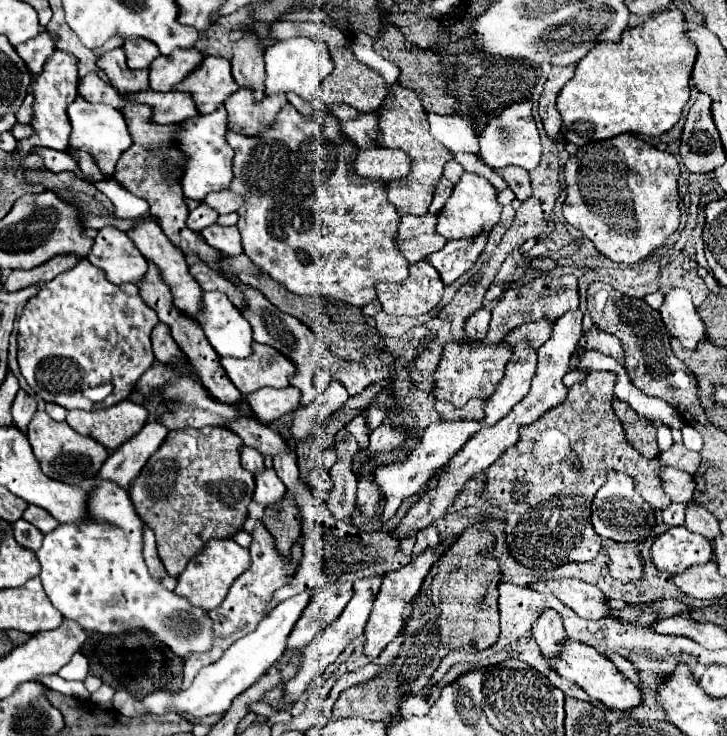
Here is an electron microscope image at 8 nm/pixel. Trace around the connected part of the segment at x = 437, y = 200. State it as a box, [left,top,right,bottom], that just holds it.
[430,176,452,214]

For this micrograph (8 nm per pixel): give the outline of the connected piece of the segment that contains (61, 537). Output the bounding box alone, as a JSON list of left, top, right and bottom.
[36,482,214,658]

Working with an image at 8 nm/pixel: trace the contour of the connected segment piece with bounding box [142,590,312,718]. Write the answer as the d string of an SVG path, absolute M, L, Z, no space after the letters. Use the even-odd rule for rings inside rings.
M304 590L304 592L296 594L296 596L292 596L292 598L284 600L284 602L280 602L280 604L258 624L258 628L256 628L254 632L250 632L250 634L246 634L244 638L236 640L236 642L224 652L224 656L222 656L218 662L214 662L214 664L202 668L188 690L178 692L178 694L152 692L152 694L148 694L148 696L142 700L144 706L150 708L150 712L154 712L154 714L164 714L164 708L166 708L166 712L170 712L170 708L174 708L174 710L184 710L184 712L188 712L188 714L192 714L192 716L196 716L196 718L208 716L208 714L224 714L224 712L230 708L232 700L234 700L240 692L248 690L248 688L284 654L288 634L292 632L294 624L296 624L298 618L302 616L302 612L304 612L304 608L308 606L308 600L310 600L310 598L312 598L312 590Z

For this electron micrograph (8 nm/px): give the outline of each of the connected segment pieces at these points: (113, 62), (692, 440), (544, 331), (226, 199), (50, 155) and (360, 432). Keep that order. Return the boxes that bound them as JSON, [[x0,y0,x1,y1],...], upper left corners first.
[[96,48,148,92],[680,426,702,451],[506,318,552,348],[204,190,244,214],[36,150,84,178],[346,414,368,452]]

